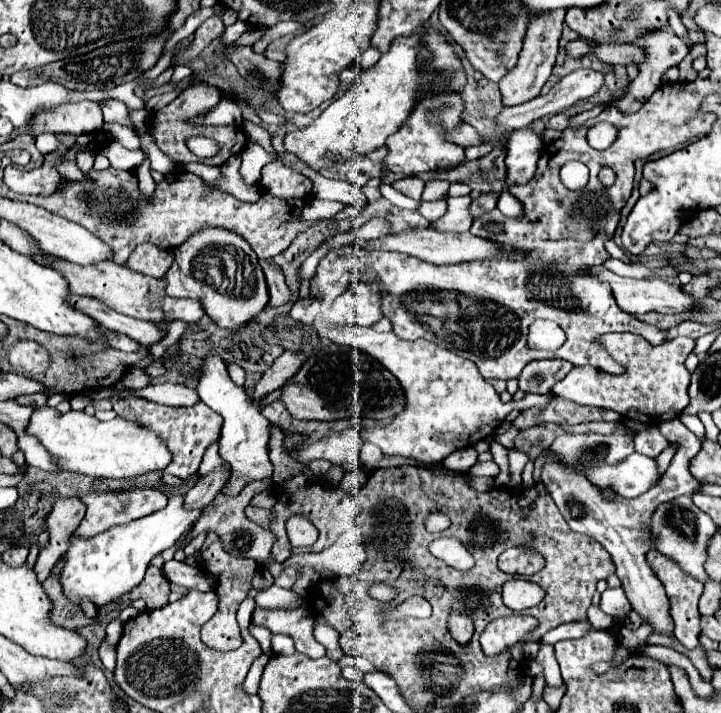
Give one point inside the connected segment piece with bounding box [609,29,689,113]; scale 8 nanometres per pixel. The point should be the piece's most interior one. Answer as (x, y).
(663, 49)

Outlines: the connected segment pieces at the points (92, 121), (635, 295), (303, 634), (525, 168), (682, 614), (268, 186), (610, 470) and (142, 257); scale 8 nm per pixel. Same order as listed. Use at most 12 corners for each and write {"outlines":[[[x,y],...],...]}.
{"outlines":[[[101,101],[65,103],[35,115],[11,139],[29,133],[103,129]],[[603,265],[587,275],[611,285],[617,307],[677,313],[693,307],[679,285],[661,277],[629,279]],[[307,609],[253,611],[253,623],[289,635],[299,653],[326,655]],[[531,127],[509,133],[505,189],[533,177],[543,145]],[[653,549],[647,559],[667,587],[677,641],[695,649],[703,583]],[[275,161],[261,171],[263,191],[281,199],[311,195],[311,179]],[[633,453],[587,477],[621,497],[639,497],[661,483],[657,461]],[[139,245],[125,267],[149,277],[163,277],[173,253]]]}

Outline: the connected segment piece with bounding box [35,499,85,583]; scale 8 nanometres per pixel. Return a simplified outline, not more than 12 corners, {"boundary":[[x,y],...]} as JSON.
{"boundary":[[81,499],[55,501],[47,517],[49,543],[35,575],[43,583],[67,551],[83,515]]}

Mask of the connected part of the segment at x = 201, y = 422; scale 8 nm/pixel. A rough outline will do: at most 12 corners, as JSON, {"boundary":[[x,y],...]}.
{"boundary":[[115,401],[121,419],[161,435],[163,473],[195,477],[219,439],[221,415],[205,403],[167,407]]}

